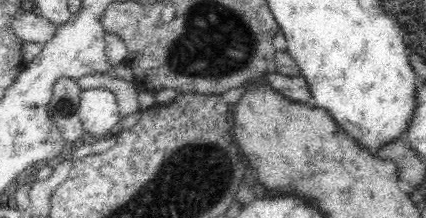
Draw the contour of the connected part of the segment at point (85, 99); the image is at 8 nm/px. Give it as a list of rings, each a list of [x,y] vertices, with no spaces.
[[[86,89],[80,94],[79,118],[83,131],[92,137],[111,133],[121,119],[115,95],[106,89]]]

